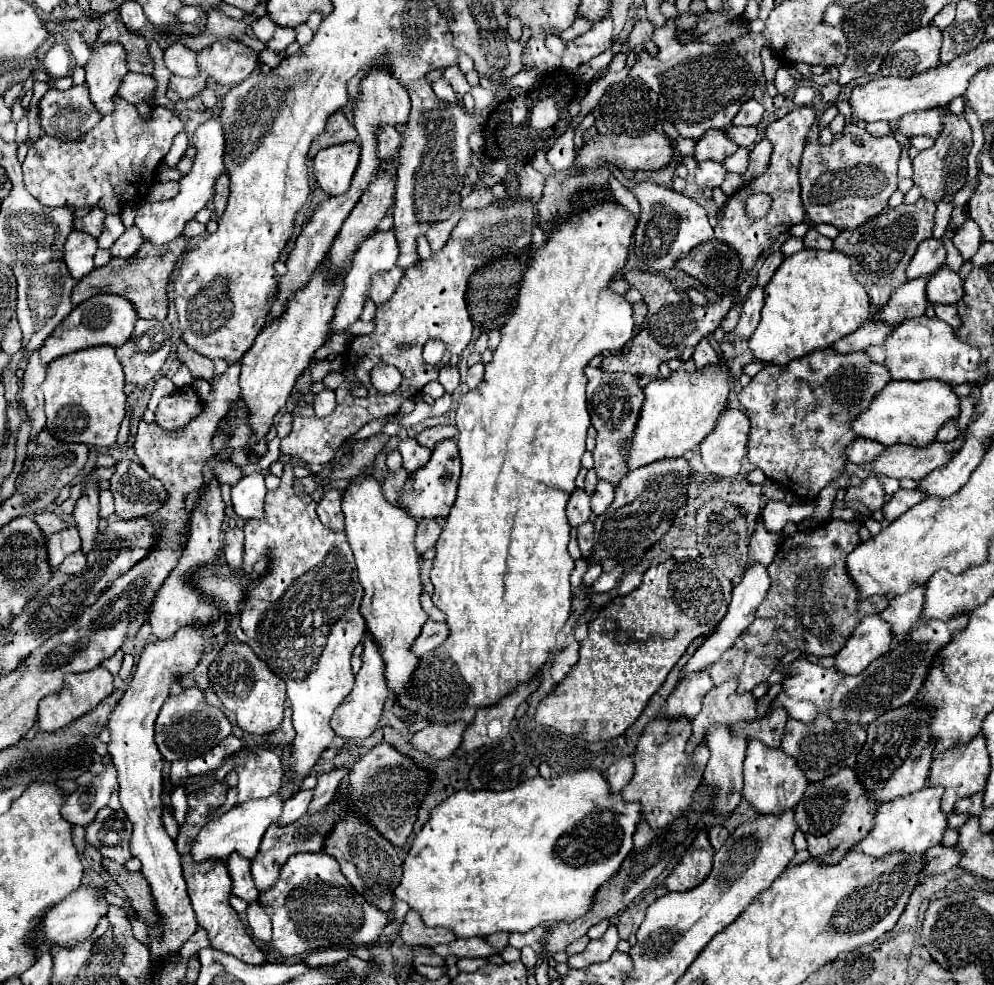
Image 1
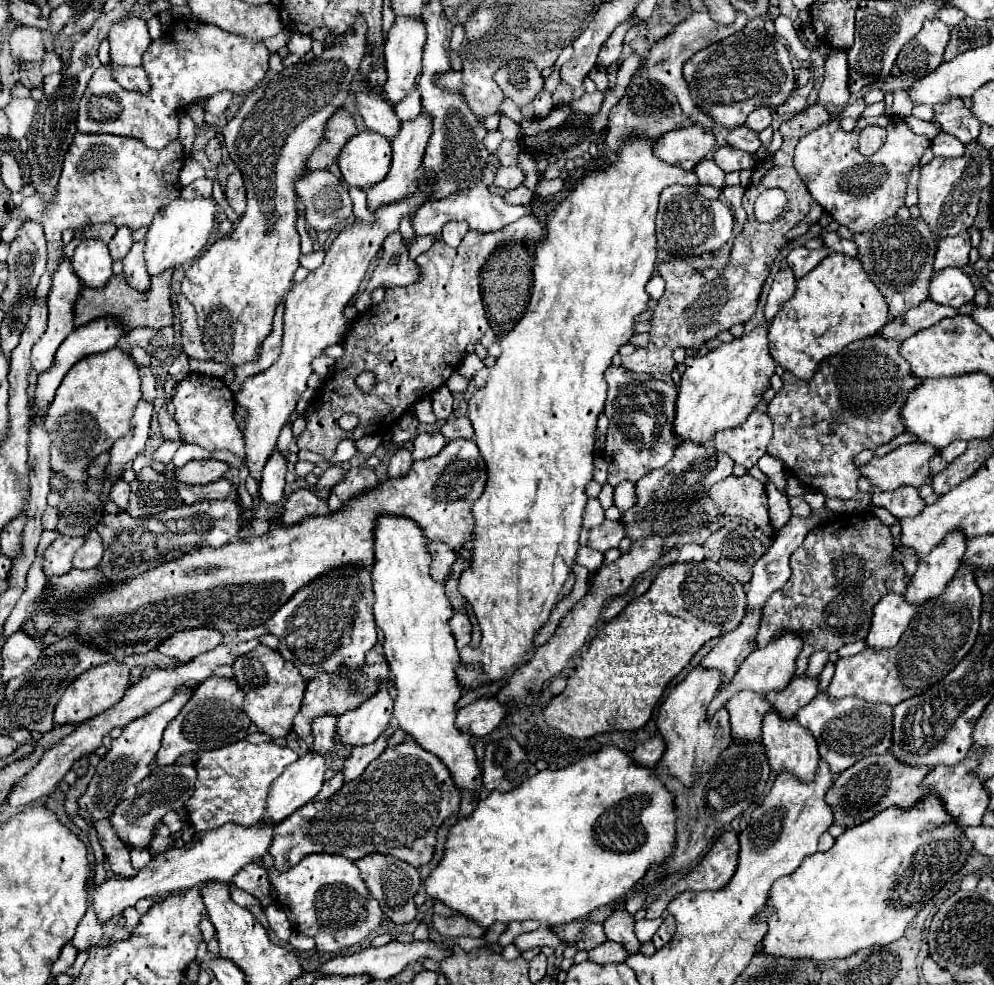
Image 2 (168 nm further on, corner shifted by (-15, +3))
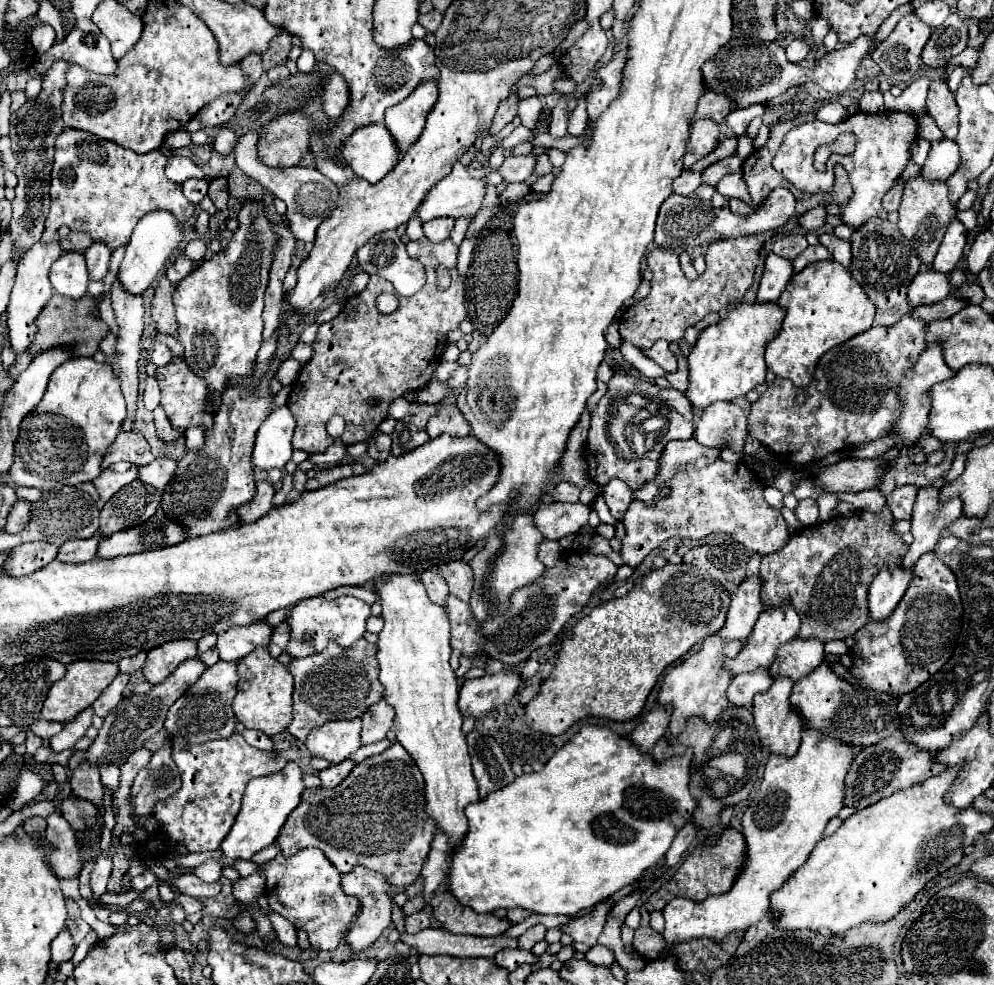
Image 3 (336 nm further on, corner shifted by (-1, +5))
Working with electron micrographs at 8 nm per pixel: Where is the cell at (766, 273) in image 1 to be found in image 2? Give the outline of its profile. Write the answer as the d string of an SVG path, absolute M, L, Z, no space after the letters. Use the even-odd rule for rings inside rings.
M795 248L789 252L787 262L791 270L795 270L797 278L803 278L807 272L811 272L823 258L827 258L831 250L821 248L821 250L807 250L807 248Z

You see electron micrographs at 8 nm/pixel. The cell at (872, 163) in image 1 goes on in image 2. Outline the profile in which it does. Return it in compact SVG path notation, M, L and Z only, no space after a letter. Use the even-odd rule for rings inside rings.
M899 116L859 118L851 132L845 132L837 120L831 120L799 140L793 168L805 182L811 196L835 218L835 222L847 226L851 232L867 232L875 224L895 216L905 204L909 174L913 166L919 164L929 144L931 140L927 136L915 134ZM869 124L883 126L887 130L887 140L877 154L867 158L859 154L857 138L859 132Z

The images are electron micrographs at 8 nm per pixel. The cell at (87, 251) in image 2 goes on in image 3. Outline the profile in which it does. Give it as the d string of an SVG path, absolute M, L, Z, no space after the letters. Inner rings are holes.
M65 252L51 266L51 284L53 288L69 298L81 298L87 294L89 272L85 264L85 256L81 252Z

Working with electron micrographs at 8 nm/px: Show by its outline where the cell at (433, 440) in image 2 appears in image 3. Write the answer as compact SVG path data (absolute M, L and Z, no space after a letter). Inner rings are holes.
M397 423L391 438L393 438L391 446L393 456L401 456L407 450L415 450L417 446L423 446L429 440L427 432L412 423Z

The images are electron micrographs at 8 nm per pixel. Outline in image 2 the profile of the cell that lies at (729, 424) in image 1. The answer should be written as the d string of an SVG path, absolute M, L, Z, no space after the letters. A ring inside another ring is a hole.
M753 410L749 418L729 430L715 434L715 448L727 452L735 464L751 468L767 452L767 444L773 436L771 418L763 410Z

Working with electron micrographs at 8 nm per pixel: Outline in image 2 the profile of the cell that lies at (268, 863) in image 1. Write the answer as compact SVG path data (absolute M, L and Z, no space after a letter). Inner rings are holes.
M405 740L399 746L389 746L379 758L375 758L375 762L371 762L371 766L367 766L359 778L345 784L335 796L309 802L303 806L303 810L297 810L291 814L291 818L285 818L279 826L275 826L269 852L275 858L277 870L289 870L301 858L317 852L341 854L349 860L361 860L369 854L389 854L409 862L415 868L421 868L431 862L435 854L437 830L459 810L459 802L461 792L455 788L449 770L441 764L441 760L435 754L419 748L419 744L413 740Z

